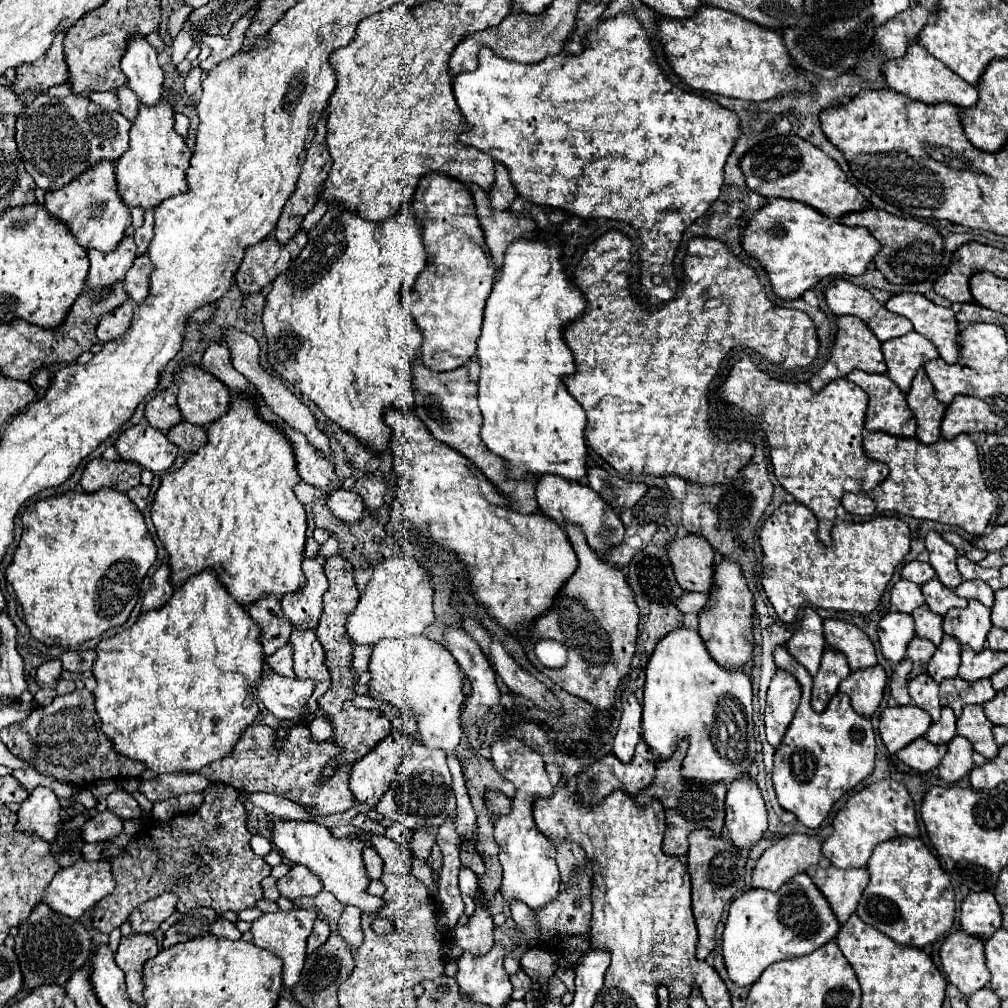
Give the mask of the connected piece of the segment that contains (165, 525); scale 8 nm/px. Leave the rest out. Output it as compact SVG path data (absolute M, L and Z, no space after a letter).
M234 395L234 401L230 403L230 409L226 415L222 415L220 419L216 419L208 431L208 441L204 447L200 447L178 471L168 471L164 477L162 477L162 485L158 487L156 491L156 497L154 497L154 503L152 503L152 521L154 521L154 527L156 527L156 533L160 537L160 541L164 543L170 559L170 569L172 569L172 583L174 585L182 585L190 575L196 575L208 567L212 569L222 569L222 571L216 571L220 581L228 587L230 595L234 595L234 599L238 599L238 603L242 605L248 605L264 595L286 595L290 591L298 591L302 585L304 585L304 573L302 573L302 557L304 557L304 543L306 543L306 511L302 507L302 503L296 499L294 495L294 487L302 481L300 479L300 473L298 473L298 463L296 463L296 455L294 455L294 447L290 443L290 439L278 431L276 425L264 421L260 417L260 411L258 411L258 403L254 401L252 395Z

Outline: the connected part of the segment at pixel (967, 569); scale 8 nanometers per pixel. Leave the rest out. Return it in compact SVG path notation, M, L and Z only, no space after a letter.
M958 557L958 571L964 579L982 579L982 581L990 581L1000 575L998 569L984 569L978 563L968 561L966 557Z

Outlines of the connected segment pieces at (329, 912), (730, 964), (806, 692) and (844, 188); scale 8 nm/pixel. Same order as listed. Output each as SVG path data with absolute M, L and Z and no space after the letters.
M318 893L316 897L298 899L296 905L300 905L300 907L314 905L314 909L318 909L324 917L330 919L330 929L332 929L332 931L336 931L336 921L338 921L338 917L340 917L342 911L344 911L344 905L340 905L338 899L336 899L332 893Z
M806 873L796 875L776 893L768 889L750 889L730 905L728 921L722 933L728 975L736 985L750 987L768 965L816 951L834 939L838 929L840 923L836 921L830 903Z
M776 647L774 661L780 669L792 673L802 689L796 715L774 755L774 791L778 803L786 811L794 813L806 827L816 829L828 817L830 807L872 773L876 757L874 731L870 719L858 715L850 705L850 697L844 693L836 693L828 707L816 713L810 705L812 675L786 651L786 647Z
M798 135L772 137L758 143L756 147L752 147L752 151L748 151L742 157L740 169L746 175L746 185L752 191L768 199L798 199L832 219L840 219L846 213L862 211L868 207L866 197L852 185L852 181L844 175L840 165L812 143L800 139Z

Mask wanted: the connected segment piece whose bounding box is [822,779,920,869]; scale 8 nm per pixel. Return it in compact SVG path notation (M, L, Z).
M884 779L872 783L852 795L846 805L836 813L834 833L824 841L822 853L832 861L834 867L848 869L848 867L866 867L874 847L882 841L888 841L898 835L918 837L918 823L916 823L916 809L908 789L892 779Z

